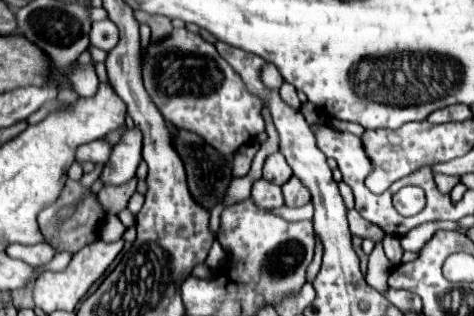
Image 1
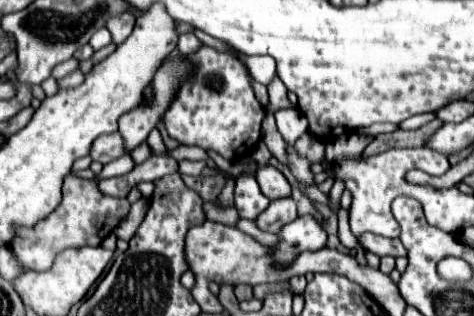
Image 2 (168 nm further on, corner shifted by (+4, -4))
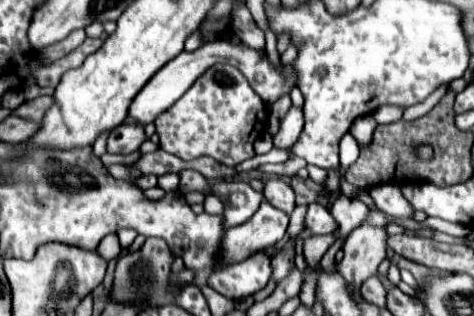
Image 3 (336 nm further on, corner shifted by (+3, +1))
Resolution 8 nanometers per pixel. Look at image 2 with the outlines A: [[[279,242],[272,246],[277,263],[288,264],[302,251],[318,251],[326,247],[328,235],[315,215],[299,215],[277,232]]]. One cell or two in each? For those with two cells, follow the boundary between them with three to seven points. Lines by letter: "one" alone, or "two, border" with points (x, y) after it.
A: one

